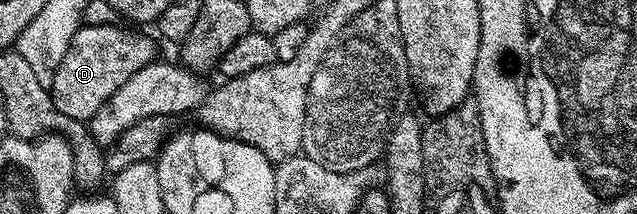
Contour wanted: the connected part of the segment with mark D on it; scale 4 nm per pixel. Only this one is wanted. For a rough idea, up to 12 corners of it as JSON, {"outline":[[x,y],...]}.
{"outline":[[121,25],[78,27],[48,87],[64,116],[100,104],[155,61]]}

